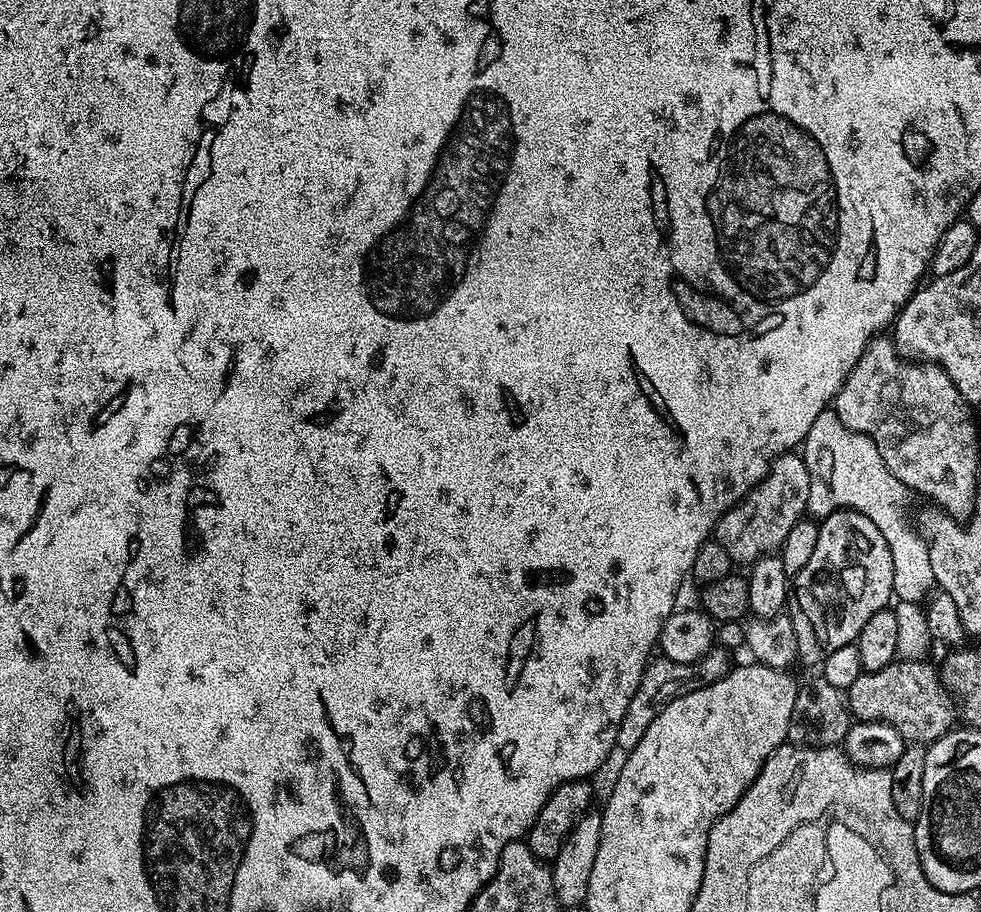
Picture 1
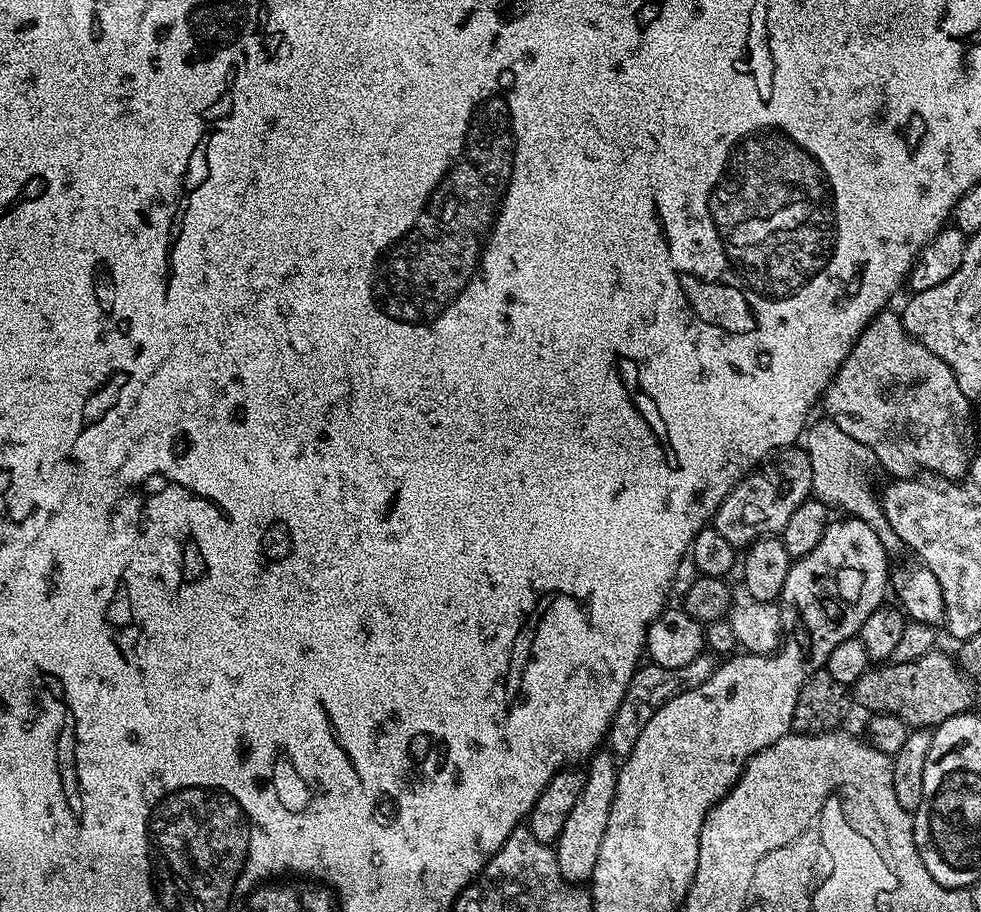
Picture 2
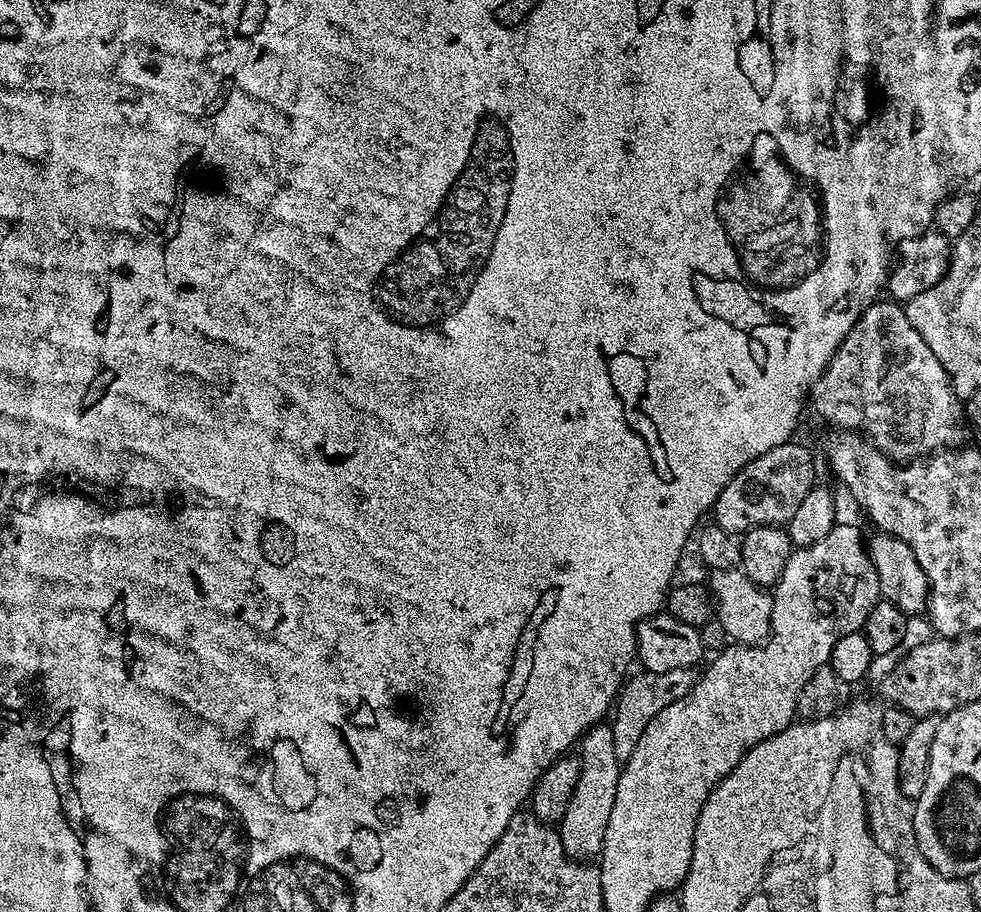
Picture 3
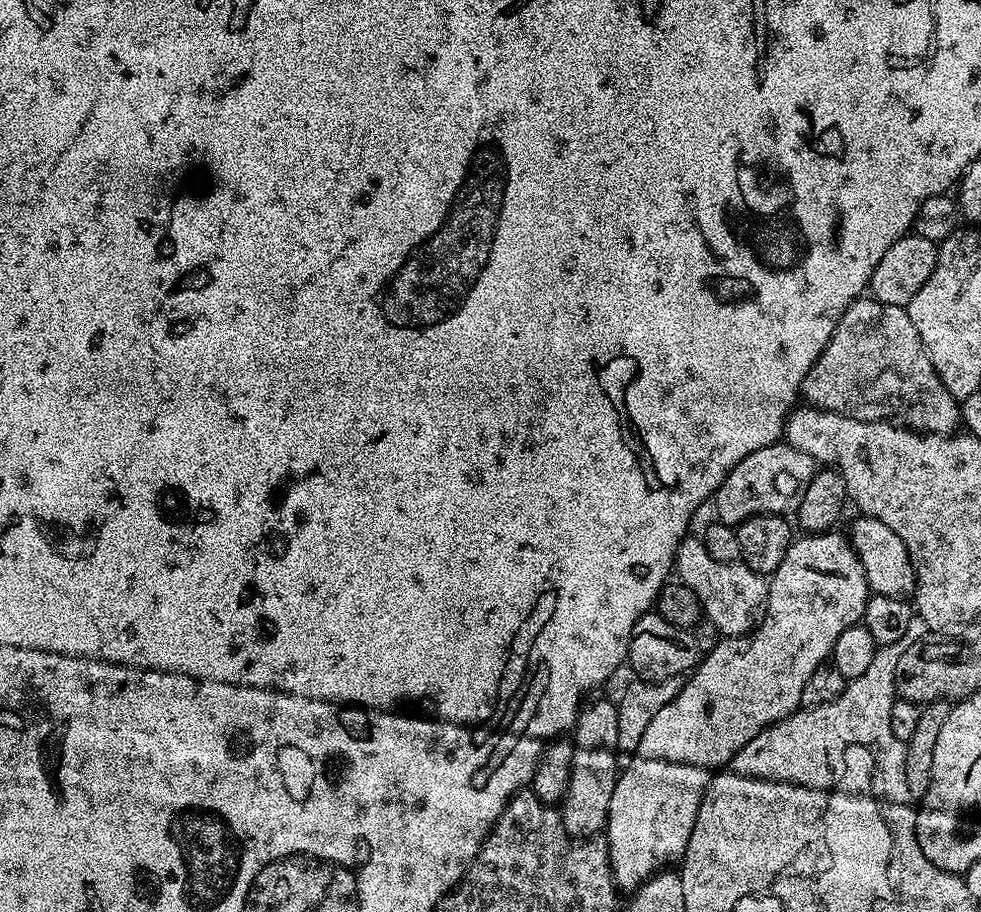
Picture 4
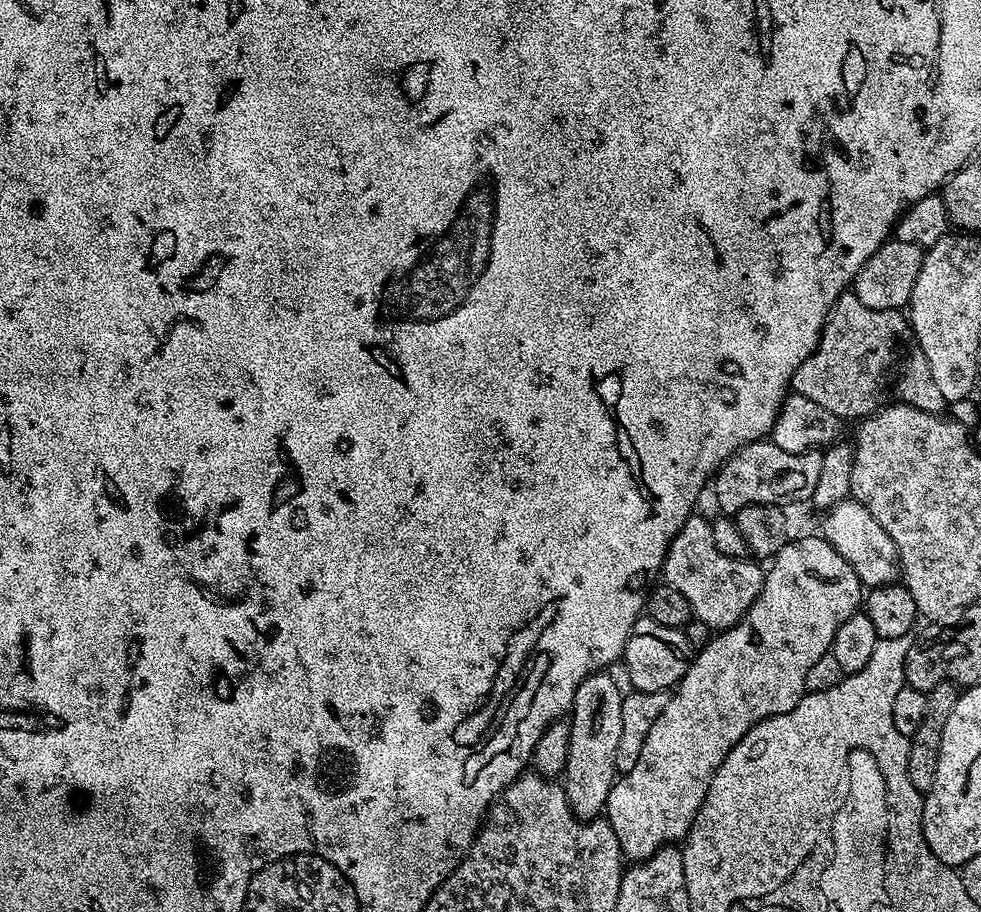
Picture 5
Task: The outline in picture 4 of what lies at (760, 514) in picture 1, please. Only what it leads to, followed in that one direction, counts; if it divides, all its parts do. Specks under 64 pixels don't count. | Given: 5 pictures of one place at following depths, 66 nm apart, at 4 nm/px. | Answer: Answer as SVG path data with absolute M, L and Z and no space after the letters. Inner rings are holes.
M787 442L754 450L754 454L746 454L746 458L742 458L742 462L738 462L738 466L726 474L722 486L718 486L714 497L715 519L722 524L739 526L746 518L754 518L758 514L784 516L795 513L816 471L818 465L812 456L802 454L802 450L793 448Z

